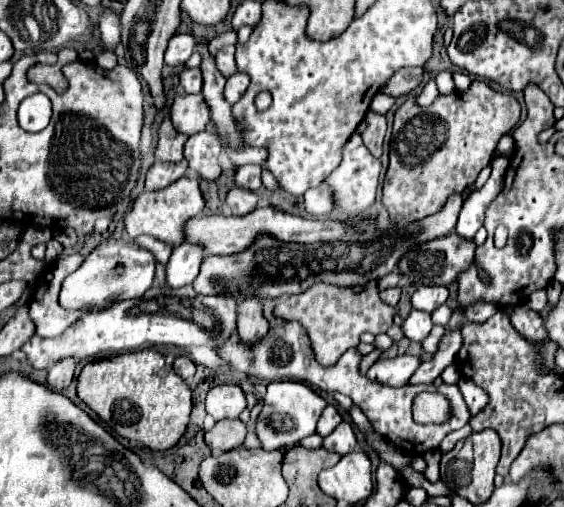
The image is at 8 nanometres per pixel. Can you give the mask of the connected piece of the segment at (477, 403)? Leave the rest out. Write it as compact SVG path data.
M460 378L460 380L458 380L458 388L462 390L464 400L466 400L466 404L468 404L472 416L476 416L476 414L486 406L486 402L488 402L486 396L488 396L488 394L486 394L484 390L480 390L476 384L472 384L468 378Z

